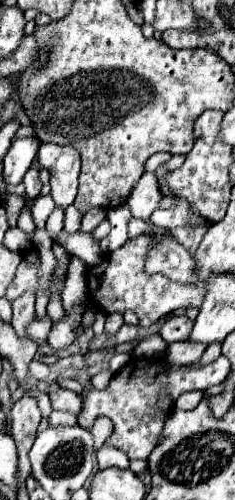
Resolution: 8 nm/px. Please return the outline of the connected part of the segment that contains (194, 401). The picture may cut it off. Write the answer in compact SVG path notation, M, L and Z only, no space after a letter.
M190 391L190 393L184 393L182 397L178 397L178 401L174 403L176 409L194 409L202 399L202 393L200 391Z

